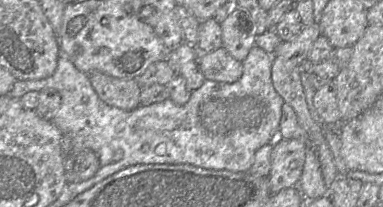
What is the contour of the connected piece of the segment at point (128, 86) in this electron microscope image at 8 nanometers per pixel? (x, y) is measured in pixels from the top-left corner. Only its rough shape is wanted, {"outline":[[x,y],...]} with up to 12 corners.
{"outline":[[100,71],[88,75],[106,104],[126,111],[140,105],[136,79]]}

